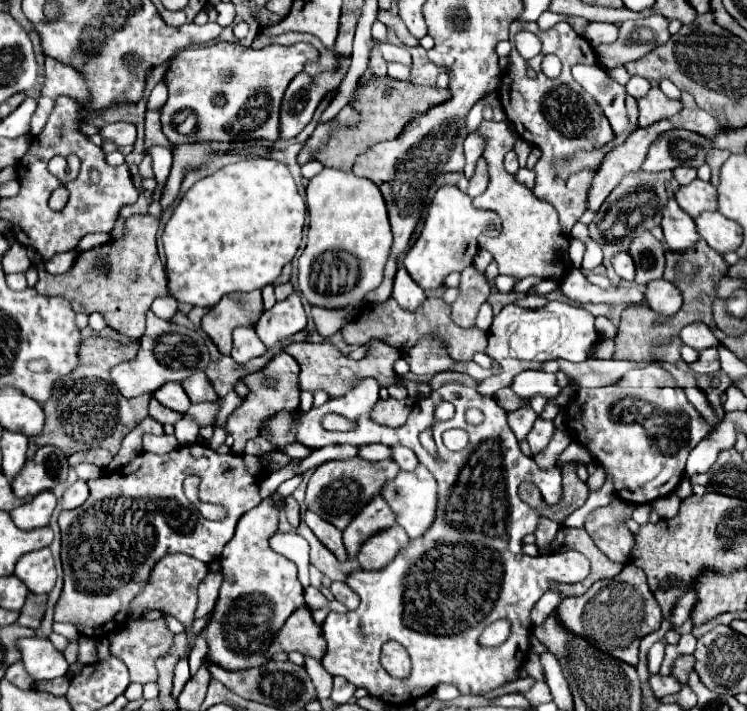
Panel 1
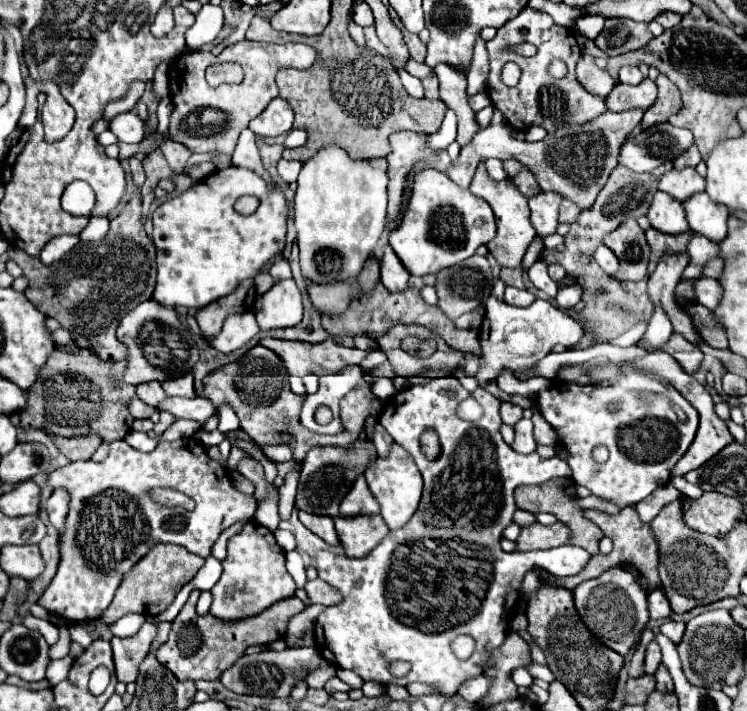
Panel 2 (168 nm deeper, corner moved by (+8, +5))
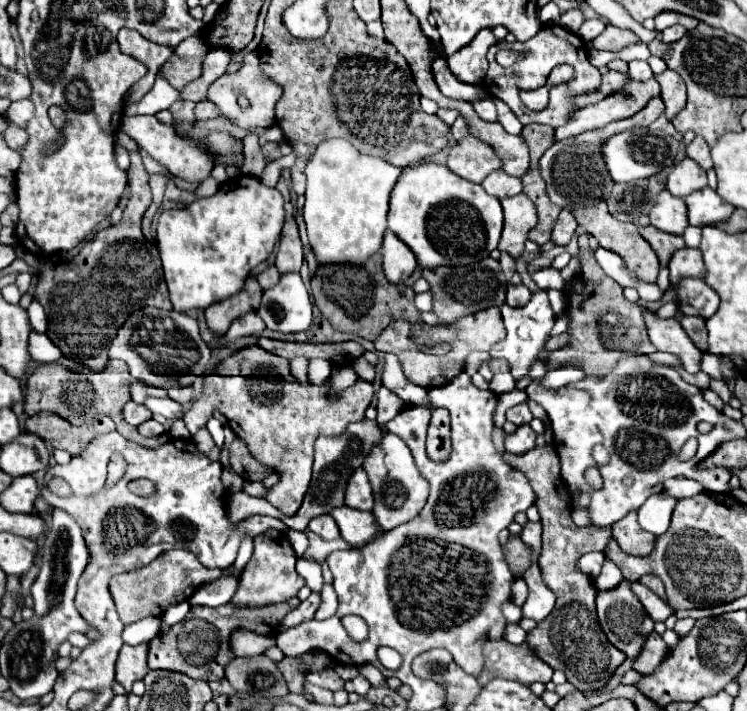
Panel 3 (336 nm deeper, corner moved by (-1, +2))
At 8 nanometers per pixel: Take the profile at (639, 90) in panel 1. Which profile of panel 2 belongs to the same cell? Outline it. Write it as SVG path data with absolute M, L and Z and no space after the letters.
M621 67L619 81L629 83L629 85L637 85L643 81L643 73L639 71L639 67Z

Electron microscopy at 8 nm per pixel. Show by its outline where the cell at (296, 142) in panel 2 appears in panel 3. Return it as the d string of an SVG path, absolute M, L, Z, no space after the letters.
M290 154L290 156L282 156L282 158L270 162L270 164L264 168L262 176L260 176L262 182L264 182L268 188L274 188L276 182L278 182L278 178L280 178L280 174L282 174L282 170L290 168L292 164L294 164L294 154Z

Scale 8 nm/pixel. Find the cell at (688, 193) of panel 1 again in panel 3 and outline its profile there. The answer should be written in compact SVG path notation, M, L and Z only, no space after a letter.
M688 156L672 168L672 172L668 174L668 180L666 180L668 192L678 196L678 198L684 198L690 192L704 188L704 186L706 186L706 170L702 170Z

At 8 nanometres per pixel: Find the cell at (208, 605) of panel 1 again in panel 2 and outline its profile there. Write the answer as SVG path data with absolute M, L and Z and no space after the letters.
M193 589L185 607L179 611L179 615L173 621L169 641L161 645L157 651L159 663L163 663L179 681L199 681L199 679L219 679L225 669L229 669L239 657L245 655L247 647L251 645L269 645L271 641L283 639L287 633L287 625L291 617L301 613L305 609L303 601L297 597L283 599L275 603L273 607L265 609L261 615L243 619L243 621L219 621L211 615L197 617L195 605L201 591Z

